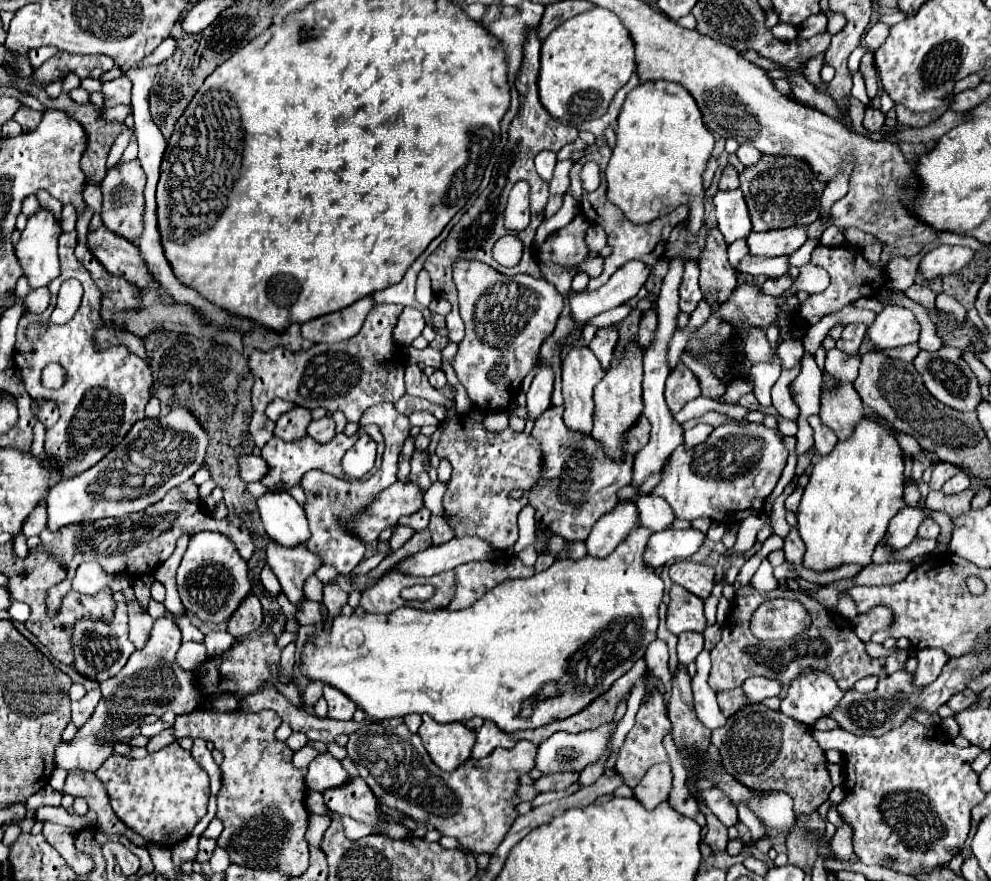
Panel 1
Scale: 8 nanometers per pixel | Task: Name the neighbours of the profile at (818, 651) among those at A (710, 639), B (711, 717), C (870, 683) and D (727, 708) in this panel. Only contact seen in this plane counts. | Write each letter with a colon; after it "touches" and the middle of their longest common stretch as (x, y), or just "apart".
A: touches (718, 640)
B: touches (708, 673)
C: touches (862, 678)
D: touches (728, 689)

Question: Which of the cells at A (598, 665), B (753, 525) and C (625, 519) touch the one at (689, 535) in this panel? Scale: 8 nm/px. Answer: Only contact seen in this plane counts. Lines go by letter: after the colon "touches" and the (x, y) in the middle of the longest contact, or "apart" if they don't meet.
A: touches (643, 554)
B: apart
C: apart

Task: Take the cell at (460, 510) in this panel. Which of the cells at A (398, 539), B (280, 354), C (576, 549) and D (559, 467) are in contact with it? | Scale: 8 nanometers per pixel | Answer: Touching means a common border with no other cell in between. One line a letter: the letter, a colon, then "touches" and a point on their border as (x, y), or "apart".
A: apart
B: touches (404, 379)
C: apart
D: touches (540, 461)

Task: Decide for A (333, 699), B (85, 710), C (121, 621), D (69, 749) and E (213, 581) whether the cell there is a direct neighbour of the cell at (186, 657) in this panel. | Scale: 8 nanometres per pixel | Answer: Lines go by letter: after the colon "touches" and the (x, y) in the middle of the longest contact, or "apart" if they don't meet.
A: apart
B: apart
C: apart
D: touches (179, 664)
E: apart

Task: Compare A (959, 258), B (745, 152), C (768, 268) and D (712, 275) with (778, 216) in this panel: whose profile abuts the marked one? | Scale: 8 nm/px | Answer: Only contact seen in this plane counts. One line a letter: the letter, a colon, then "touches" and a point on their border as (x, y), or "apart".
A: apart
B: touches (754, 163)
C: apart
D: apart

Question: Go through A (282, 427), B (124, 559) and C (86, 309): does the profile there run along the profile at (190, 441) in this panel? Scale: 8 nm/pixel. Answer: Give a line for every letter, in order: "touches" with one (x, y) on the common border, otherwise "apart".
A: apart
B: touches (120, 516)
C: touches (106, 454)

